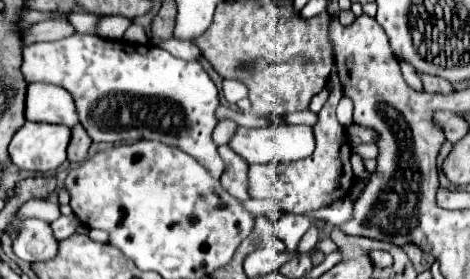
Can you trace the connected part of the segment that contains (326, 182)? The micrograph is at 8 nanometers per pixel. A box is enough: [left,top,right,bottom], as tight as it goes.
[247,68,355,214]

